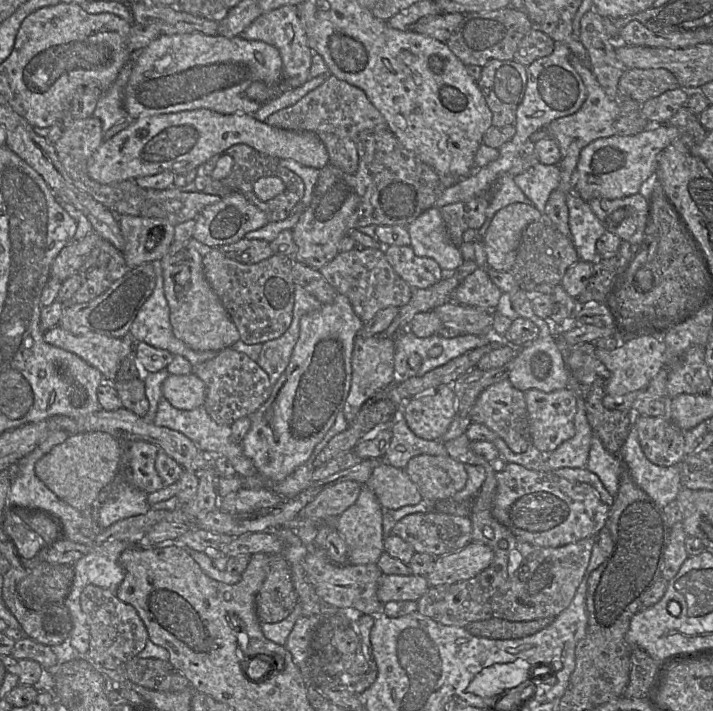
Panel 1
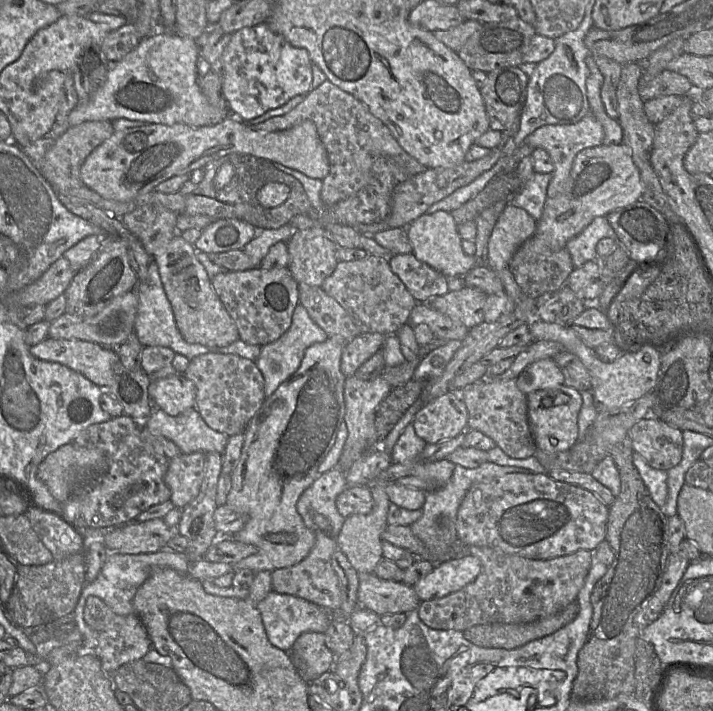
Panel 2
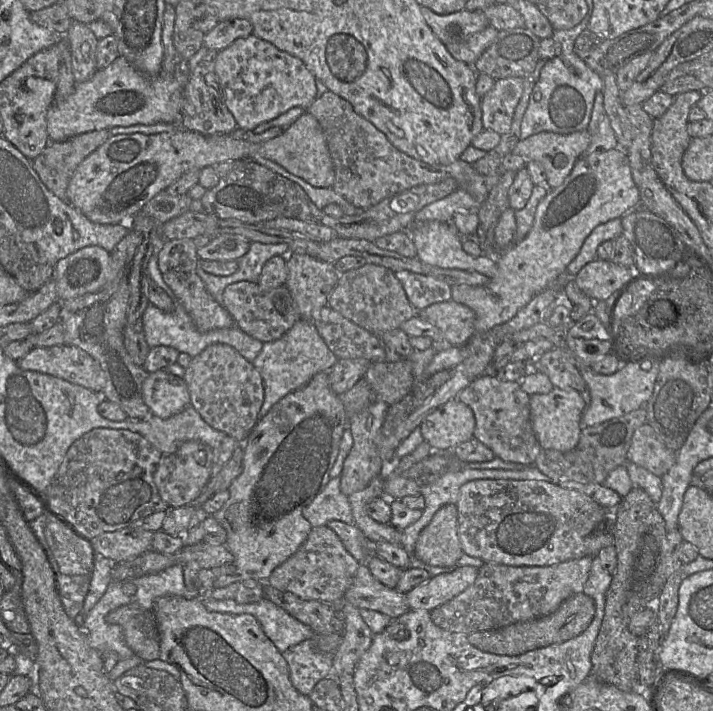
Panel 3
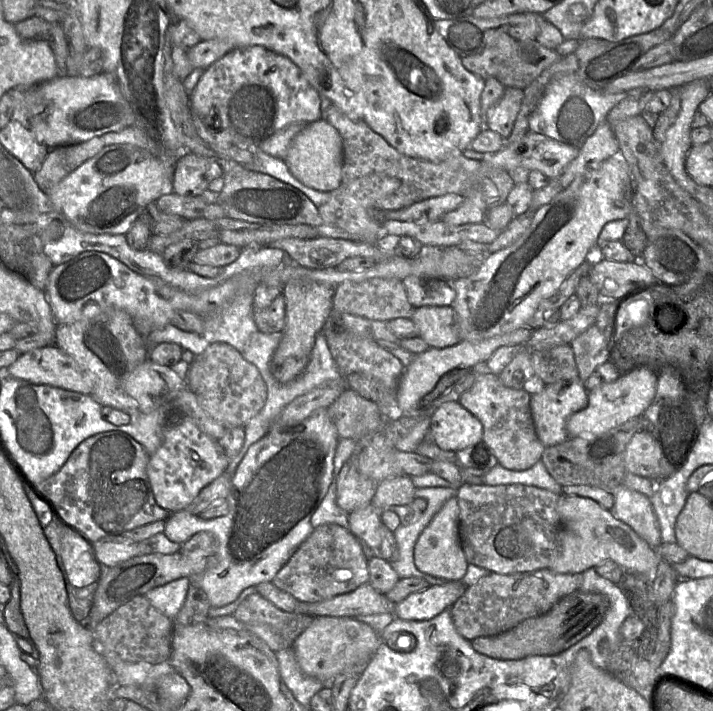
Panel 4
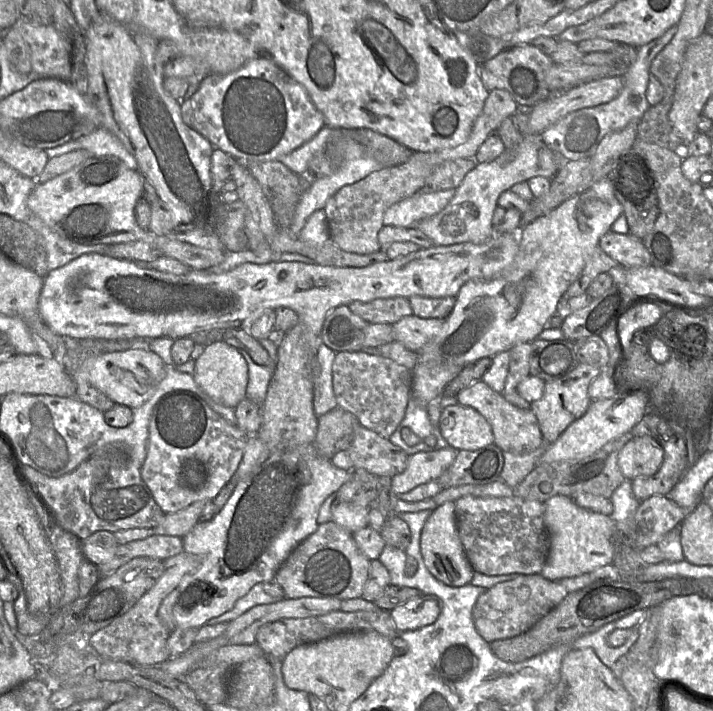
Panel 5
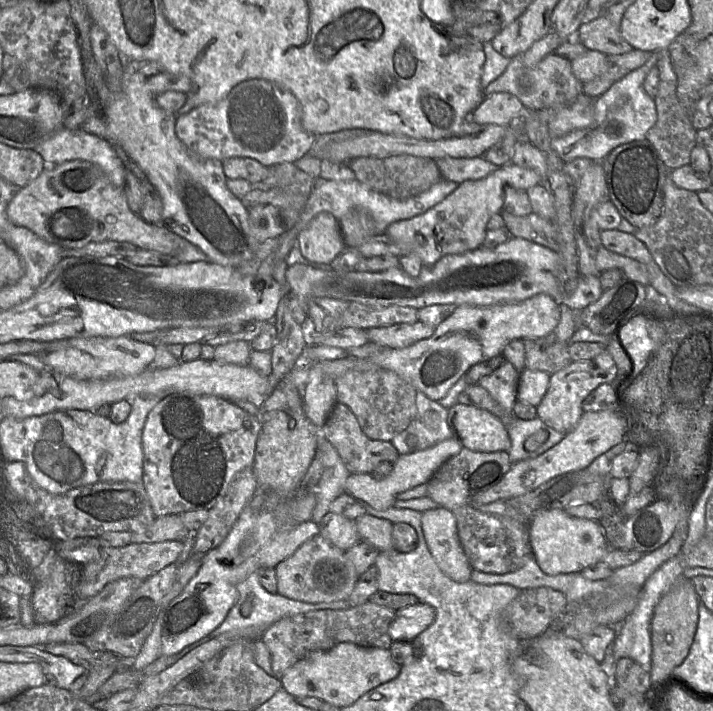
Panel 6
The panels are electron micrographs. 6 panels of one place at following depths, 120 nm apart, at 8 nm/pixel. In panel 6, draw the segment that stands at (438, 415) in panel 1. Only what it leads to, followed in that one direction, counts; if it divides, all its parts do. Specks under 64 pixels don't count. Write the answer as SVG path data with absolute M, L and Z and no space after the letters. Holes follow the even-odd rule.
M456 403L448 409L452 438L475 452L507 451L511 441L505 425L487 410Z

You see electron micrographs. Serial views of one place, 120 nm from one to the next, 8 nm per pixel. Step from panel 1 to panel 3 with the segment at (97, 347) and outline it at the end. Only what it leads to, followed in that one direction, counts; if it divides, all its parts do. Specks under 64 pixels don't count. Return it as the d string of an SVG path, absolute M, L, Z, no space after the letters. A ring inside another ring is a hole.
M69 344L33 347L17 364L23 370L62 378L96 393L101 392L105 384L99 363L86 351Z

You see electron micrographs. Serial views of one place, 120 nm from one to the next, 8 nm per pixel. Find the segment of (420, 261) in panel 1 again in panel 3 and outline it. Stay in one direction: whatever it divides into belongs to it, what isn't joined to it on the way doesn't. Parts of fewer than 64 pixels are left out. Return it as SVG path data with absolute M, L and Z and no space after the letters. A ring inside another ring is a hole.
M400 270L395 273L416 311L421 311L434 303L452 299L451 286L433 276Z

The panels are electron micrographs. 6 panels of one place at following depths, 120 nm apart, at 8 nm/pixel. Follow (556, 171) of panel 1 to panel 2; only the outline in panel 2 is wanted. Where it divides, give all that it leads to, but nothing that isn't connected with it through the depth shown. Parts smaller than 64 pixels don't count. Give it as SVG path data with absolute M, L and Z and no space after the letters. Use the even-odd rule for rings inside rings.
M534 173L533 176L524 183L511 197L511 203L524 209L536 221L543 213L545 201L547 199L548 185L552 179L552 174Z

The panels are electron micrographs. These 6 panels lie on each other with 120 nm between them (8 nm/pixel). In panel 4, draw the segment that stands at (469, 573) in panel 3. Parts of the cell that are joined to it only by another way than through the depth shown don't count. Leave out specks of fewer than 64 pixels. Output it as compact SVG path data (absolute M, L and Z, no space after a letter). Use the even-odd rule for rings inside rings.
M449 581L443 585L430 585L407 596L396 604L394 617L403 620L429 620L450 609L466 591L463 581Z

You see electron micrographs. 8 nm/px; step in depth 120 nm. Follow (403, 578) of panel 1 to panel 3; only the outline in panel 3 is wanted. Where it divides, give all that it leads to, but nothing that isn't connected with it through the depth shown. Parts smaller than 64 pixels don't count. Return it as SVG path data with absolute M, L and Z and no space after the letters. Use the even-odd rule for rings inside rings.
M360 563L354 581L339 602L348 602L359 610L372 610L396 619L409 610L406 594L379 582L366 563Z

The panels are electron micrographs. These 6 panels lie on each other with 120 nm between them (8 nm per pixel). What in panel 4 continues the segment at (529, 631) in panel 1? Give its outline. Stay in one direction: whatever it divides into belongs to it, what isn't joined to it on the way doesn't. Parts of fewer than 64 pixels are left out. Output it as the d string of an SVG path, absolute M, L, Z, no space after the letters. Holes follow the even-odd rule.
M575 591L560 599L546 614L526 619L514 628L471 642L475 651L499 660L519 660L535 655L556 655L587 637L604 619L609 599L600 593Z

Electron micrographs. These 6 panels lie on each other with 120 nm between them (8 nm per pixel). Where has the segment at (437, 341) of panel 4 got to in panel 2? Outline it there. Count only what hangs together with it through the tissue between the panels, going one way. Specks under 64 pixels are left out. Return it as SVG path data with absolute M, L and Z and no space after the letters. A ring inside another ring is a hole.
M465 285L461 290L448 291L427 302L429 306L453 320L464 324L469 330L484 322L484 305L487 294Z

